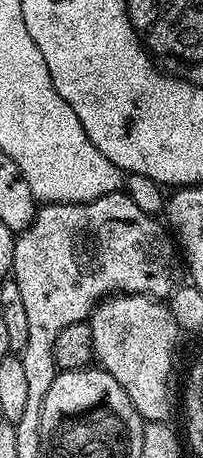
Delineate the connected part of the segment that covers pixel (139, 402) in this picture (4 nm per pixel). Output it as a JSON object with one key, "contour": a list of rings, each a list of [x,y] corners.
{"contour":[[[122,293],[105,297],[90,318],[92,326],[92,351],[99,368],[106,370],[130,395],[130,403],[145,421],[168,421],[172,413],[172,401],[168,398],[168,380],[172,377],[172,352],[176,349],[178,326],[172,318],[171,308],[163,300],[143,297],[140,293]]]}

